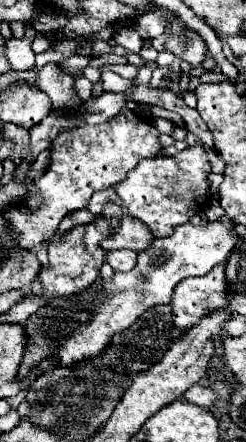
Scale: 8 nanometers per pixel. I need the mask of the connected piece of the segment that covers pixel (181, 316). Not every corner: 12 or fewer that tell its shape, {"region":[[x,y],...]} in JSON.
{"region":[[225,265],[183,279],[169,303],[189,329],[207,309],[227,307]]}

